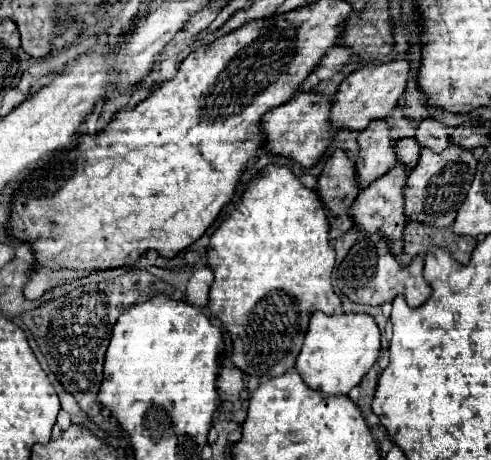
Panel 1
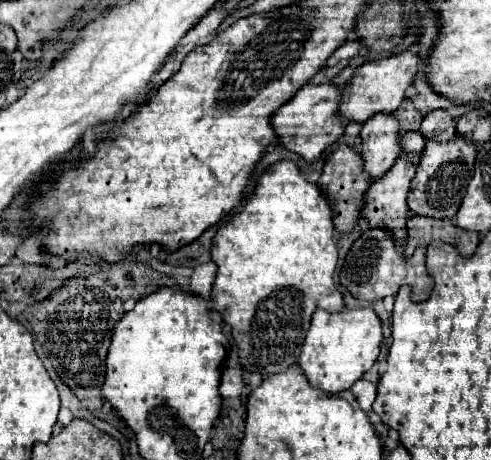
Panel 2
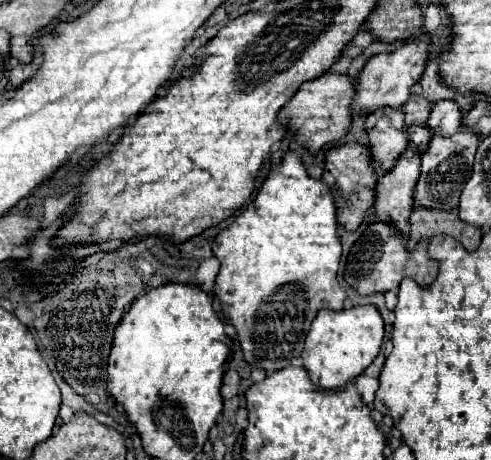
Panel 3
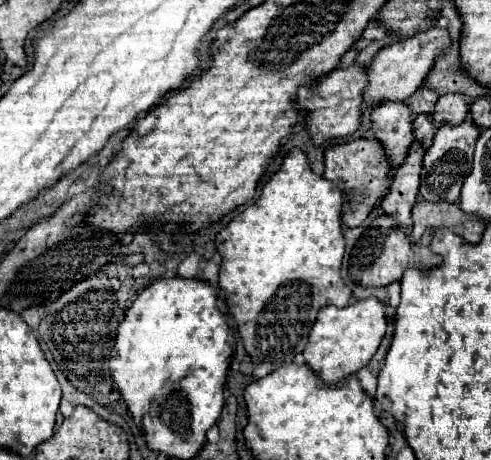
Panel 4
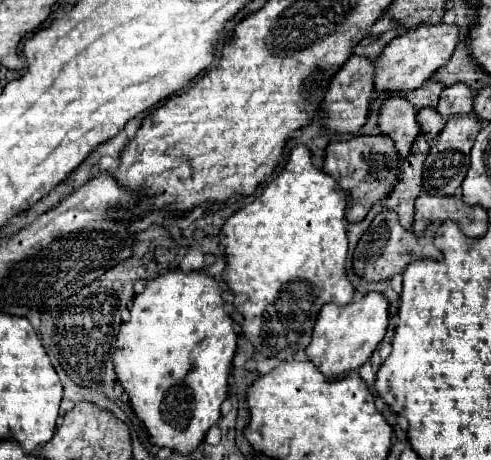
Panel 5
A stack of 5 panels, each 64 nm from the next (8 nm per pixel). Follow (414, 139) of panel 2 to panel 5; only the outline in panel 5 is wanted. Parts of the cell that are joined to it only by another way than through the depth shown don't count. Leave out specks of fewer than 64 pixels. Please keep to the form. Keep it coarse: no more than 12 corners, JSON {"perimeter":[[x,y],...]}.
{"perimeter":[[434,108],[418,112],[420,132],[432,144],[444,128]]}

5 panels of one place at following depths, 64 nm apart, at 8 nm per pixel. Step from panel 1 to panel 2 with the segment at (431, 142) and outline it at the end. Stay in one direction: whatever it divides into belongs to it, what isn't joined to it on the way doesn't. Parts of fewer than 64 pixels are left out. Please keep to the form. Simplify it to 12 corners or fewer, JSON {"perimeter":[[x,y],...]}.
{"perimeter":[[448,112],[424,116],[420,134],[426,140],[448,142],[456,122]]}

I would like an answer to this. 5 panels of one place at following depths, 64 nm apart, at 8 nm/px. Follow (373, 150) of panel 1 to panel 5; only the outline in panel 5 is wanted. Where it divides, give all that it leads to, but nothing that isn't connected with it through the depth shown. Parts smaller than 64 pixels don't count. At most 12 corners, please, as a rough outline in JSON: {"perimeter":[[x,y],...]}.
{"perimeter":[[398,94],[380,106],[378,130],[408,156],[418,110]]}

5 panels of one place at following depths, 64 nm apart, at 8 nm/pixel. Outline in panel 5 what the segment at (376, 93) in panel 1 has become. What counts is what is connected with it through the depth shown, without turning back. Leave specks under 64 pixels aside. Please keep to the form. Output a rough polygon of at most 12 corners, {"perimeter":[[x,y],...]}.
{"perimeter":[[418,26],[376,58],[378,92],[420,88],[452,56],[456,26]]}

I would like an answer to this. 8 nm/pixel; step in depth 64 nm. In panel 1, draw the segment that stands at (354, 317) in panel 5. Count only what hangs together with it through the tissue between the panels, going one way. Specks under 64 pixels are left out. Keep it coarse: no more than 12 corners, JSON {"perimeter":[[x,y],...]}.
{"perimeter":[[314,312],[304,384],[348,394],[380,352],[368,314]]}

